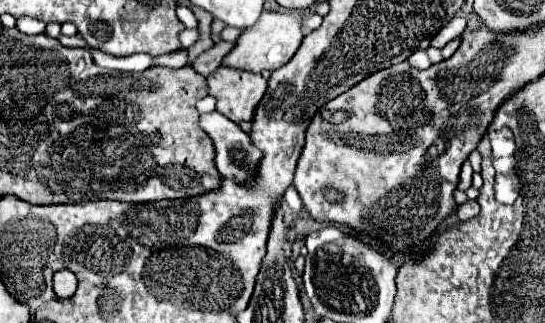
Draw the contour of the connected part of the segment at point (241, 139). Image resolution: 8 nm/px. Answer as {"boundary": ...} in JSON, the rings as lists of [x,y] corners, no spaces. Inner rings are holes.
{"boundary":[[[219,112],[201,114],[199,126],[213,140],[215,166],[221,176],[245,182],[255,174],[255,166],[263,154],[253,146],[249,134]]]}

